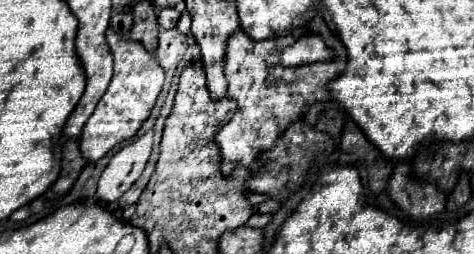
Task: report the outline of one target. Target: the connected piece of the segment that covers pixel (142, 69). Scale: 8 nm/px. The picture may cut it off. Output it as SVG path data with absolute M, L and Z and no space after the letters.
M113 28L107 30L107 42L115 58L113 80L81 132L81 152L91 162L101 160L113 146L137 134L141 124L149 118L163 86L163 68L155 56L143 48L143 44L129 38L119 38Z

